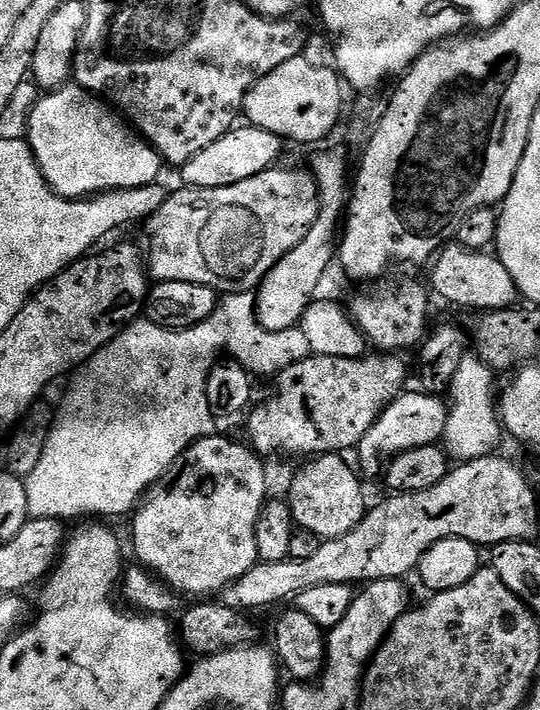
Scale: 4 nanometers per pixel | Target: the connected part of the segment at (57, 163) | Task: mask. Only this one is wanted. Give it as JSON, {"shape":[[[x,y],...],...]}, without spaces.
{"shape":[[[72,82],[42,95],[32,108],[26,139],[48,184],[68,200],[157,183],[162,161],[156,149],[113,105]]]}

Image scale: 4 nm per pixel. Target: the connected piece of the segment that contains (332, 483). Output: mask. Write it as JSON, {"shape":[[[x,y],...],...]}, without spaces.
{"shape":[[[320,454],[309,459],[305,463],[308,465],[293,478],[286,493],[297,529],[314,534],[320,537],[321,541],[350,534],[350,530],[354,530],[354,526],[362,522],[366,513],[365,481],[358,475],[357,469],[352,469],[344,460],[347,459],[340,454]]]}

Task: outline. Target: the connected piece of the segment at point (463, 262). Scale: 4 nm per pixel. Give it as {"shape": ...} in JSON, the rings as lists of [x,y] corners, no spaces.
{"shape":[[[453,242],[439,253],[440,265],[432,272],[430,288],[448,304],[457,304],[460,308],[480,308],[484,312],[501,312],[517,303],[518,289],[510,270],[501,262],[500,257],[488,250],[465,248],[459,242]]]}

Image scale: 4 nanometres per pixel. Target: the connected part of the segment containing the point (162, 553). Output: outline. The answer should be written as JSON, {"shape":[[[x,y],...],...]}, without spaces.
{"shape":[[[220,435],[203,436],[189,446],[183,454],[178,471],[165,476],[154,485],[131,517],[132,544],[140,559],[137,561],[172,585],[177,593],[189,592],[196,596],[192,598],[208,598],[213,594],[223,593],[228,585],[242,578],[242,574],[246,574],[246,570],[253,568],[260,560],[256,527],[260,512],[270,496],[268,472],[260,461],[263,460],[261,453],[253,450],[247,443],[239,444],[228,436]]]}

